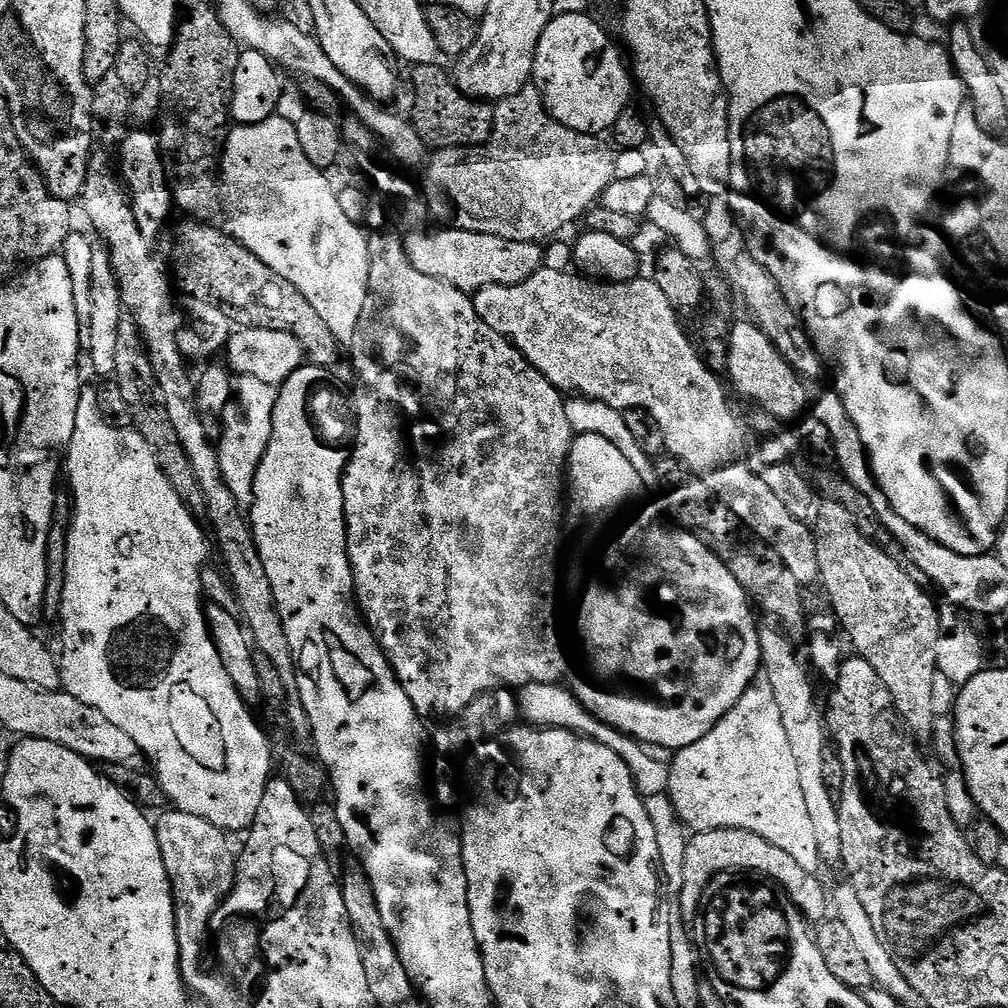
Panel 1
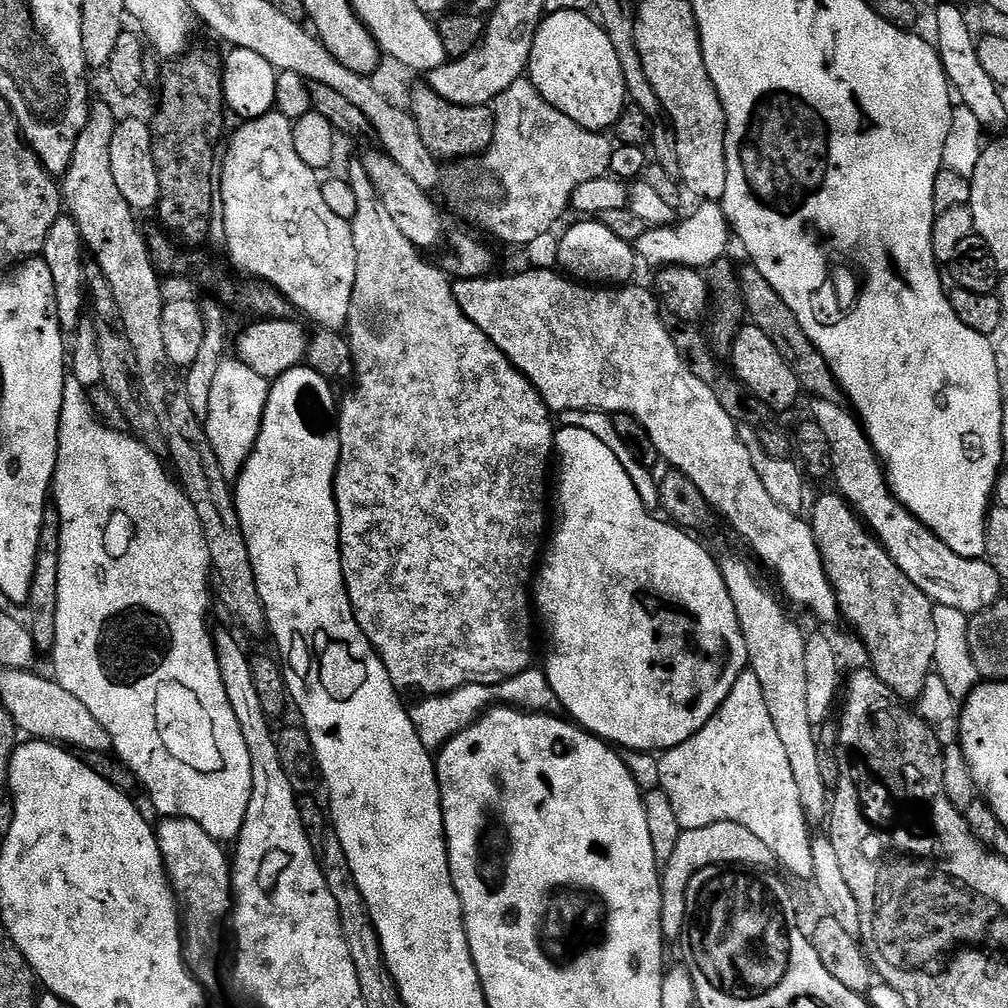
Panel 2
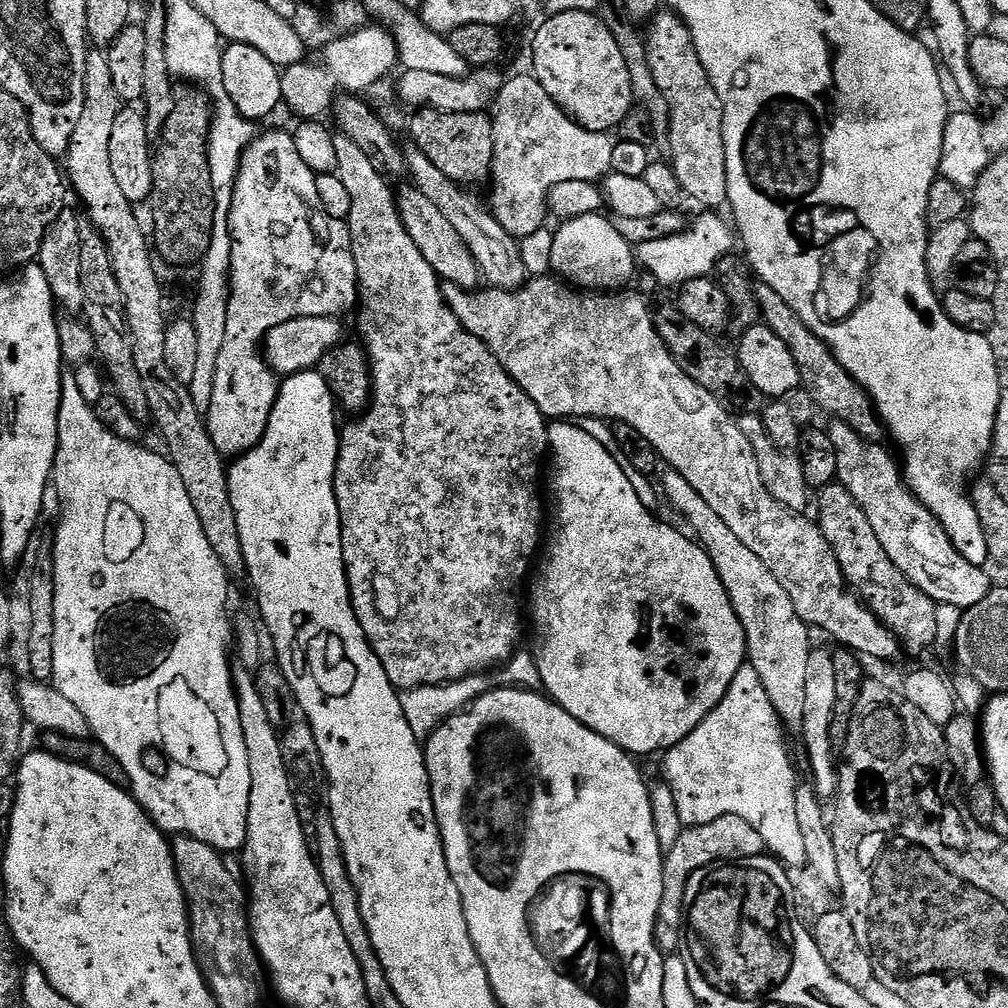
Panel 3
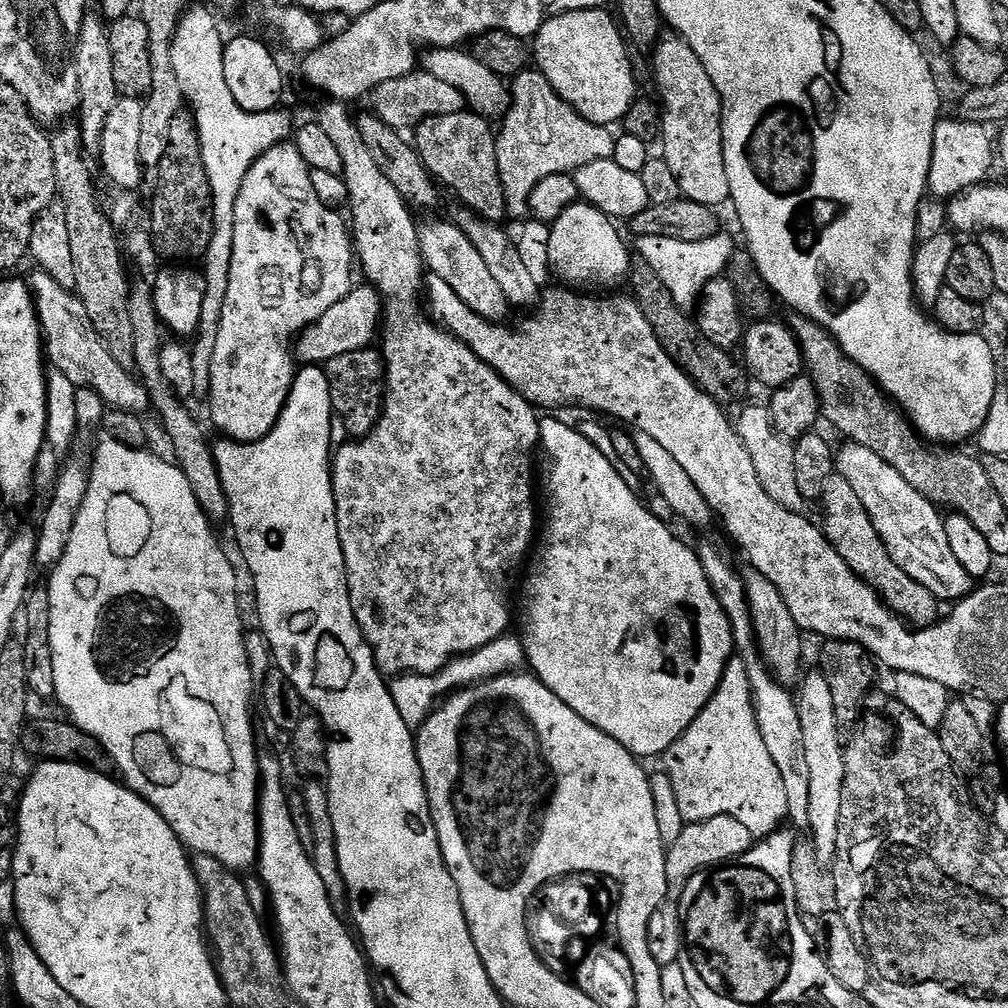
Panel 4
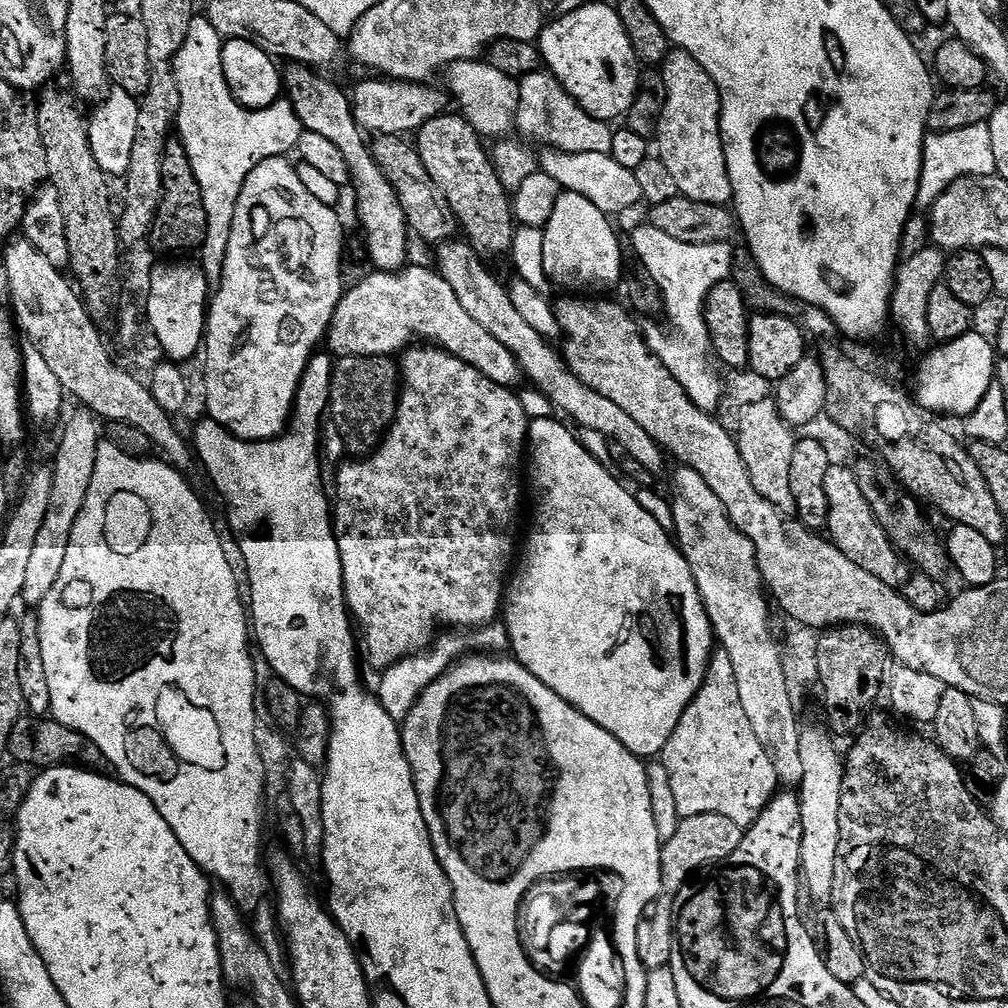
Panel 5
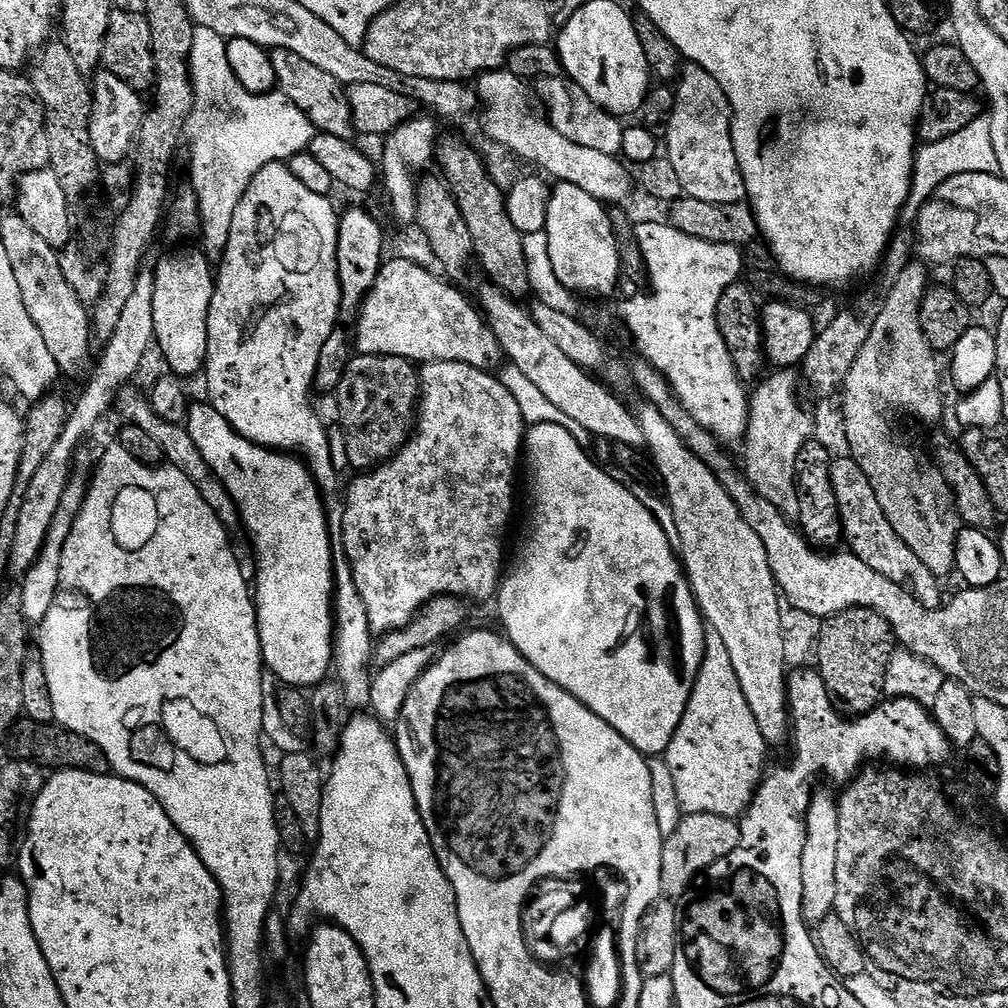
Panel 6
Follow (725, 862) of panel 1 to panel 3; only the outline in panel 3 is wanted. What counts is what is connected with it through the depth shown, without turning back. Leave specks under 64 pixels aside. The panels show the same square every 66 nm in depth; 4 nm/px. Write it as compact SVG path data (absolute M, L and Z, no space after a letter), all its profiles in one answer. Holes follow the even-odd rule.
M726 814L722 818L714 818L714 822L705 824L696 824L692 828L685 828L684 833L674 842L672 848L667 849L664 857L664 869L662 870L662 906L658 910L656 919L656 944L660 947L661 952L671 954L679 953L682 948L682 937L684 935L684 891L690 882L690 878L700 868L705 868L711 864L721 862L731 862L733 860L745 860L751 856L765 855L766 849L762 842L762 834L746 822L746 818L738 818L734 814Z

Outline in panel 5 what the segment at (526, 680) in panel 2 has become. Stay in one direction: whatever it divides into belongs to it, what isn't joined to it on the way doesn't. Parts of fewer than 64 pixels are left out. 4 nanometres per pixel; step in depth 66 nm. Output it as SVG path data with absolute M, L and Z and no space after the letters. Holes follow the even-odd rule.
M493 622L484 625L482 628L475 629L474 635L468 630L448 630L445 633L445 636L443 633L427 650L421 651L419 654L413 654L401 660L399 664L393 664L391 668L383 673L384 681L381 682L380 688L385 692L385 696L382 696L382 703L384 709L390 714L390 718L403 722L408 717L409 710L418 702L420 695L443 672L447 672L453 664L457 663L471 649L468 648L471 644L474 646L473 649L491 650L496 654L507 653L510 648L508 627L502 622ZM484 638L492 638L492 642L484 642Z

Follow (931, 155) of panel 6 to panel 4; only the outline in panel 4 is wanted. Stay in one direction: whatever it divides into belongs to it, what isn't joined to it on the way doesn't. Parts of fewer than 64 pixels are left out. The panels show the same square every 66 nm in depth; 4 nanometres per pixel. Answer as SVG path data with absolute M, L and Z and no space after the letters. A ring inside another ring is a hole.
M959 118L941 119L934 130L934 150L928 175L928 192L945 202L960 195L976 184L989 179L988 171L994 164L994 140L988 137L989 129L982 124L971 124Z

